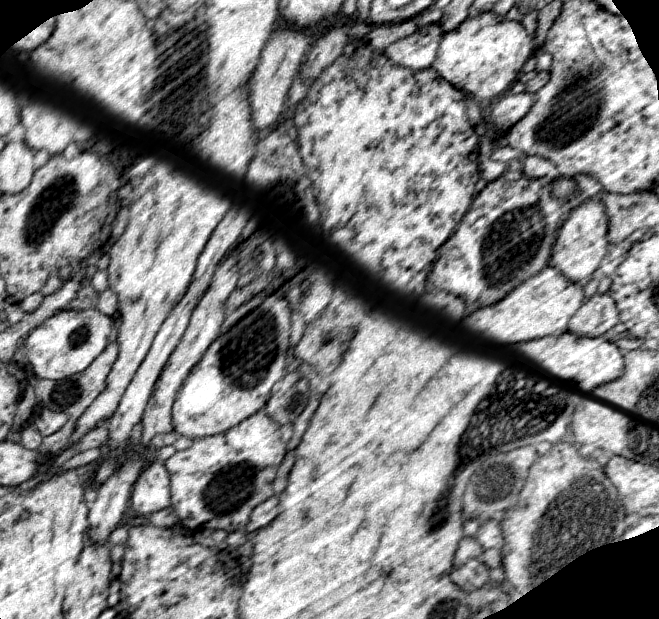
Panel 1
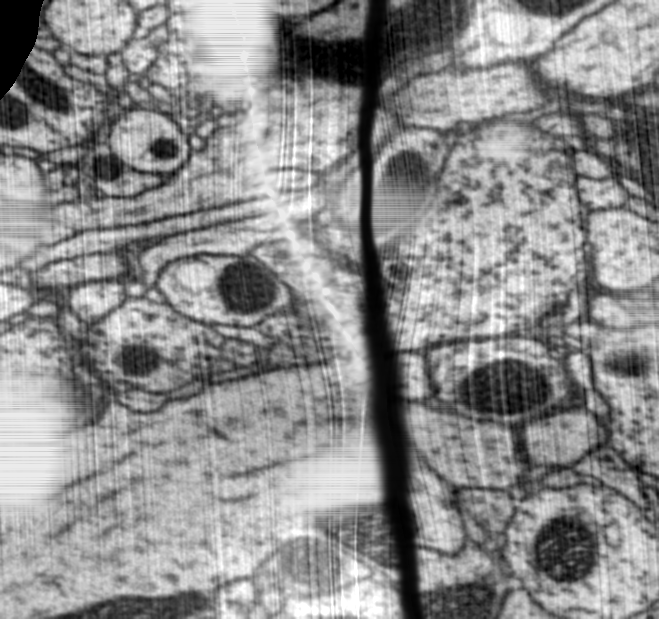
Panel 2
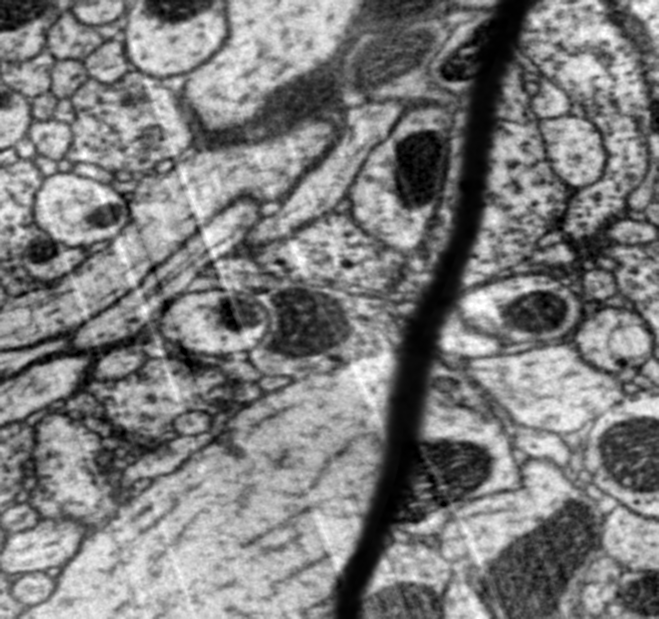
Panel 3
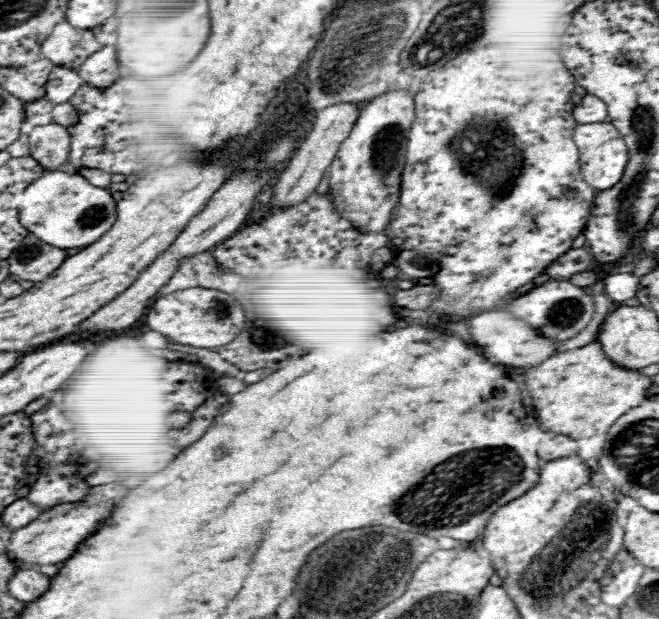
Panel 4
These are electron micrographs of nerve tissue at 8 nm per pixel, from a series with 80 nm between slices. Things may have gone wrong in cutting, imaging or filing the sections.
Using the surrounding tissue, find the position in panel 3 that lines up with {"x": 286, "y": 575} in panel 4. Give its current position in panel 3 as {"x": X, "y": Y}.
{"x": 314, "y": 581}

